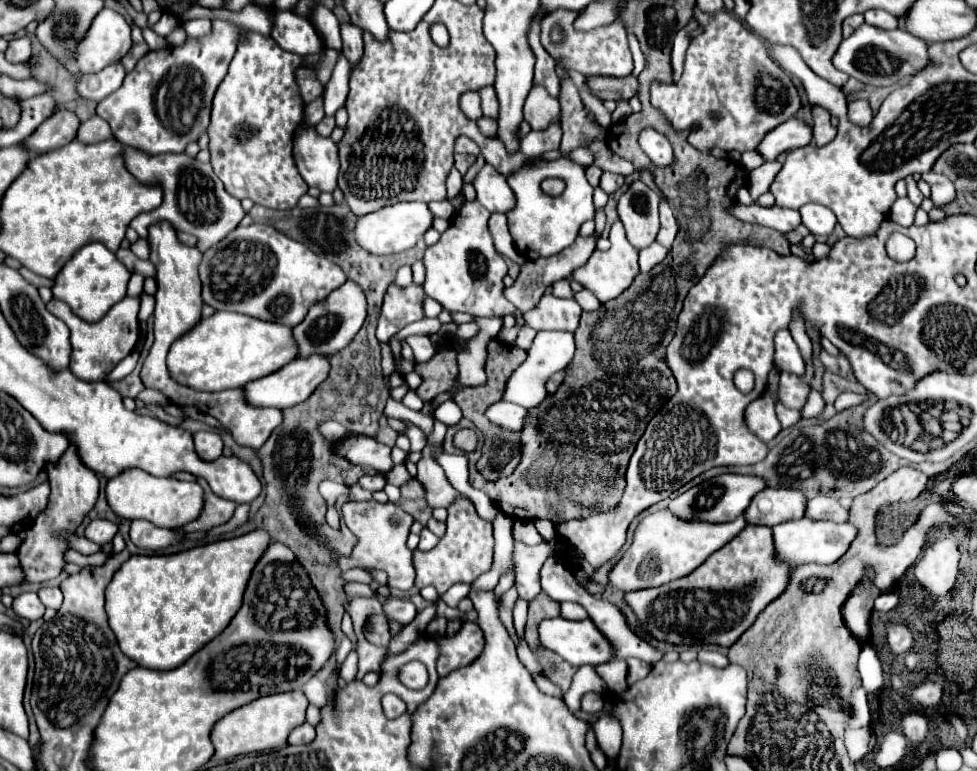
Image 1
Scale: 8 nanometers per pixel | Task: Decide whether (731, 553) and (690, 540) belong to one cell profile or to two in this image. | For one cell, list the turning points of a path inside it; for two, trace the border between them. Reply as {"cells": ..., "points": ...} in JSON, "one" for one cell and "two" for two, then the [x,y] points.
{"cells":"two","points":[[630,592],[660,587],[690,575],[715,551],[718,551],[721,547],[727,545],[731,539],[734,539],[748,524]]}

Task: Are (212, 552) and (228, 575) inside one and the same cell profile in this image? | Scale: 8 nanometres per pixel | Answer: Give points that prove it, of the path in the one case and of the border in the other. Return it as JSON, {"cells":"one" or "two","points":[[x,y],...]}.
{"cells":"one","points":[[221,563]]}

